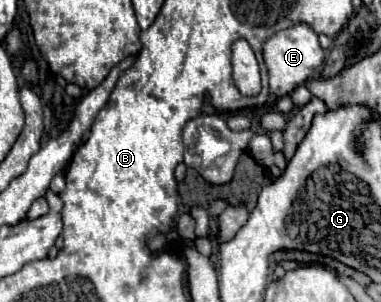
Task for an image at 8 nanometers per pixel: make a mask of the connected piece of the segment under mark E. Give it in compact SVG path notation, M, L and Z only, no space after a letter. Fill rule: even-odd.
M294 25L274 33L264 41L264 63L270 75L270 93L274 93L276 97L286 97L322 69L324 51L318 43L318 35L308 25Z

